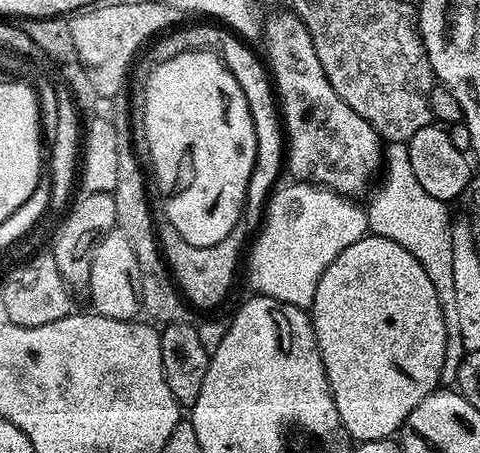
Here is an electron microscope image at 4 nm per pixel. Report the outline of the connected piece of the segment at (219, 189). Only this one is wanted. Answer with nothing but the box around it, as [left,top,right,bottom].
[145,51,256,246]

